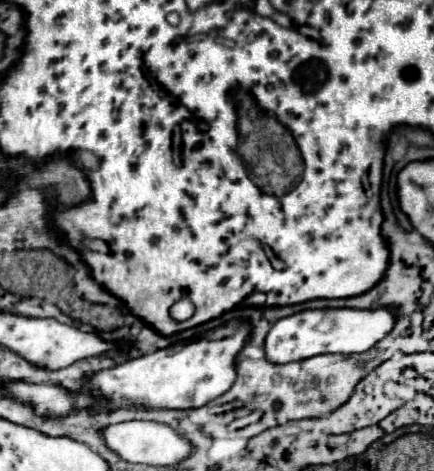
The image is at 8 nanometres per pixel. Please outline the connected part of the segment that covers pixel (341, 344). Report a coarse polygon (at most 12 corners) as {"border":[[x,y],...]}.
{"border":[[390,308],[302,310],[266,336],[276,364],[360,354],[392,332]]}

